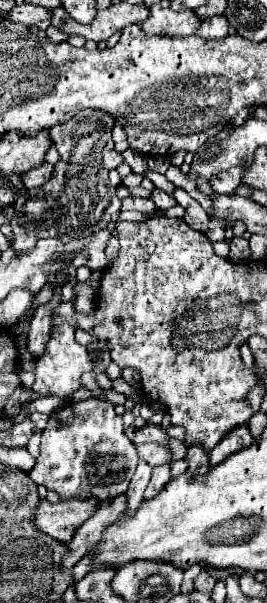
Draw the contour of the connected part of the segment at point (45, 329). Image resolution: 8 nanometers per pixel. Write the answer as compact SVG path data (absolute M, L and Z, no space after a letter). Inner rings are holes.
M54 296L46 306L36 308L36 312L30 320L26 350L32 354L34 360L40 358L40 354L44 354L44 346L50 338L50 314L52 314L52 308L58 304L60 304L60 296Z

